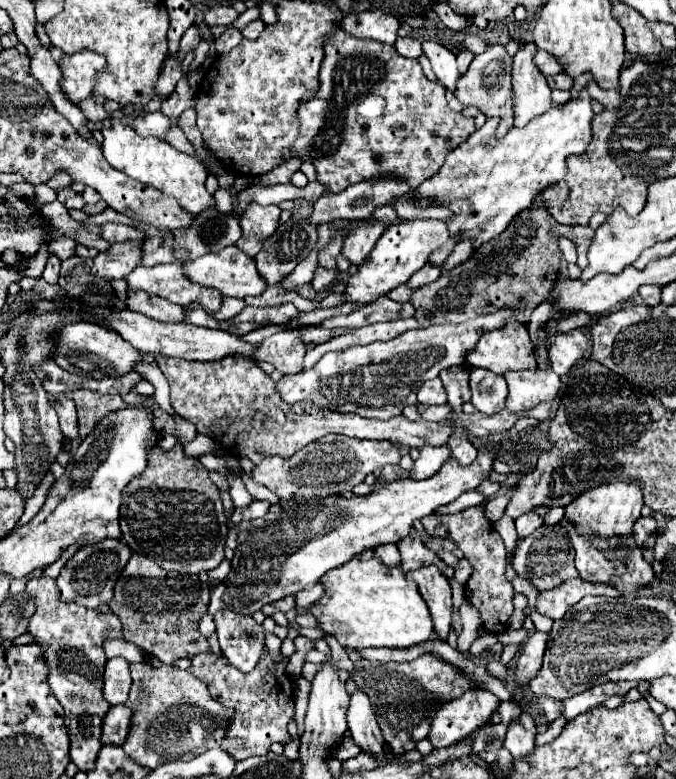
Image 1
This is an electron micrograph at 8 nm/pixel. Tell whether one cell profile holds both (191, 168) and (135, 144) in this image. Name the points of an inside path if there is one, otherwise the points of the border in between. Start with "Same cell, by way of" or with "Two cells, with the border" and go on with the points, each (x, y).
Same cell, by way of (162, 160)

